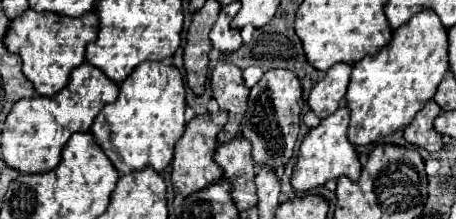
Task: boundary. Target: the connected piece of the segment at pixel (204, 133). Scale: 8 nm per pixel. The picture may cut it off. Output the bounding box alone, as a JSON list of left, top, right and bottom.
[170,111,228,197]

